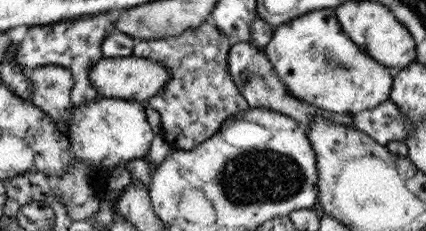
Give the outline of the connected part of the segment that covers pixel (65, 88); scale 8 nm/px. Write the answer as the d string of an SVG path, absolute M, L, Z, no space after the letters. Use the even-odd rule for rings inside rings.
M45 65L29 70L32 82L30 100L56 124L68 126L72 72L57 65Z

